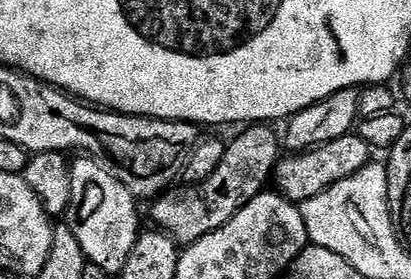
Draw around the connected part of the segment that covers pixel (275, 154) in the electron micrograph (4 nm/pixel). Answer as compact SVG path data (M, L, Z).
M249 126L232 141L228 141L223 162L219 162L219 170L211 174L201 184L192 186L173 186L160 198L154 199L153 220L158 229L176 240L178 245L194 244L199 238L219 230L251 198L270 187L277 171L277 162L283 156L283 144L269 126Z

